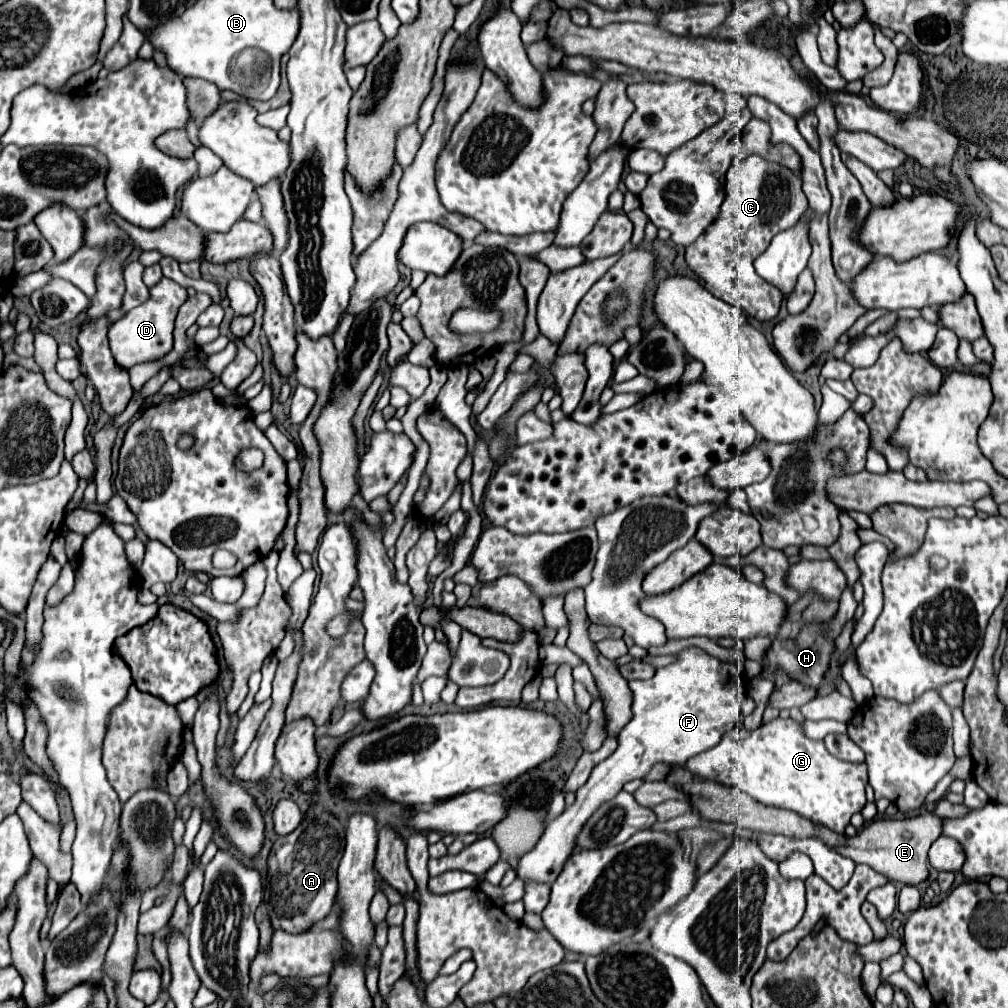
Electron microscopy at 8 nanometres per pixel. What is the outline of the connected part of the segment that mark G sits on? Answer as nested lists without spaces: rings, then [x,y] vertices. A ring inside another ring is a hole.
[[[776,718],[756,730],[746,730],[740,724],[726,732],[714,748],[686,760],[684,768],[720,784],[734,786],[764,804],[794,810],[834,832],[844,832],[850,816],[866,804],[866,764],[838,760],[826,750],[822,740],[806,738],[790,718]]]

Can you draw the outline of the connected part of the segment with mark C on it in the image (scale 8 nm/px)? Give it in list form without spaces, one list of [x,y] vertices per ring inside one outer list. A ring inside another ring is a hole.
[[[746,156],[742,160],[734,158],[725,181],[725,198],[718,220],[686,248],[686,263],[716,298],[742,308],[756,320],[772,320],[784,296],[774,284],[756,274],[752,262],[768,248],[770,240],[782,232],[782,228],[790,228],[808,208],[802,180],[778,162],[770,162],[762,156]]]

